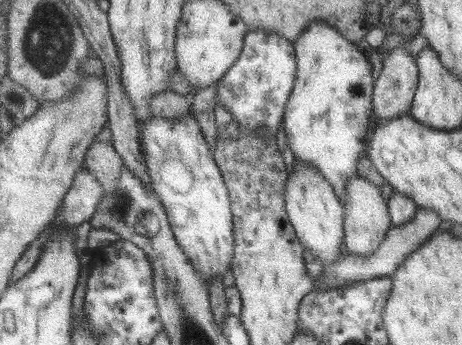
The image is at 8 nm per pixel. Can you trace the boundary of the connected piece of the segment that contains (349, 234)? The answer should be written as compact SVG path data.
M360 176L350 179L346 183L347 201L344 204L345 215L343 229L344 252L354 256L369 256L385 239L388 229L391 227L391 218L386 200L383 199L381 189L366 181Z

